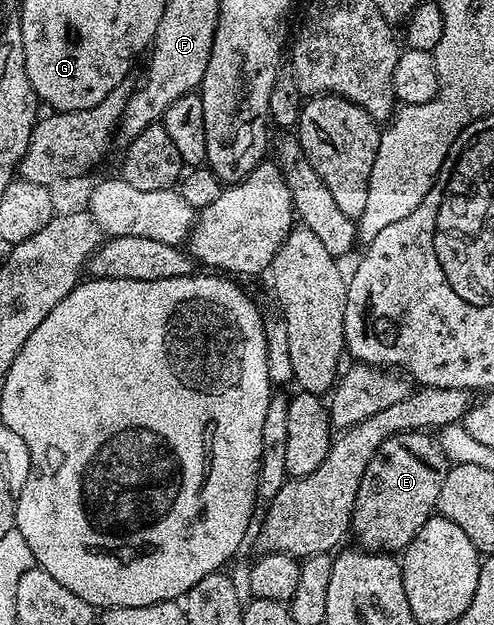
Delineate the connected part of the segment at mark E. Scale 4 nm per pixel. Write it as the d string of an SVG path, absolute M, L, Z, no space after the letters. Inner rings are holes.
M419 431L400 432L382 442L382 446L370 458L370 466L366 466L366 474L362 474L362 486L358 486L358 498L352 511L351 535L361 549L385 554L400 554L422 530L422 526L436 512L438 490L442 490L444 475L449 470L449 463L440 450L440 445L428 434Z

